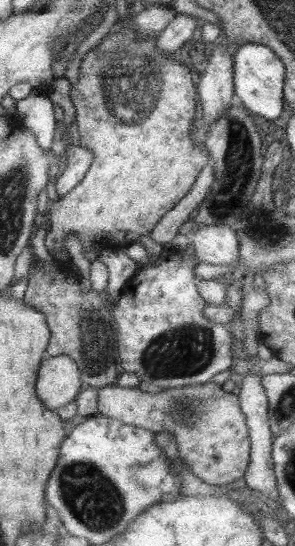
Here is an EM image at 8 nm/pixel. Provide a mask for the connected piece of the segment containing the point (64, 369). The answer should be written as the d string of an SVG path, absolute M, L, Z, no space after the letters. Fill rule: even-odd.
M46 356L38 368L36 395L51 411L75 400L82 382L77 363L69 356Z

